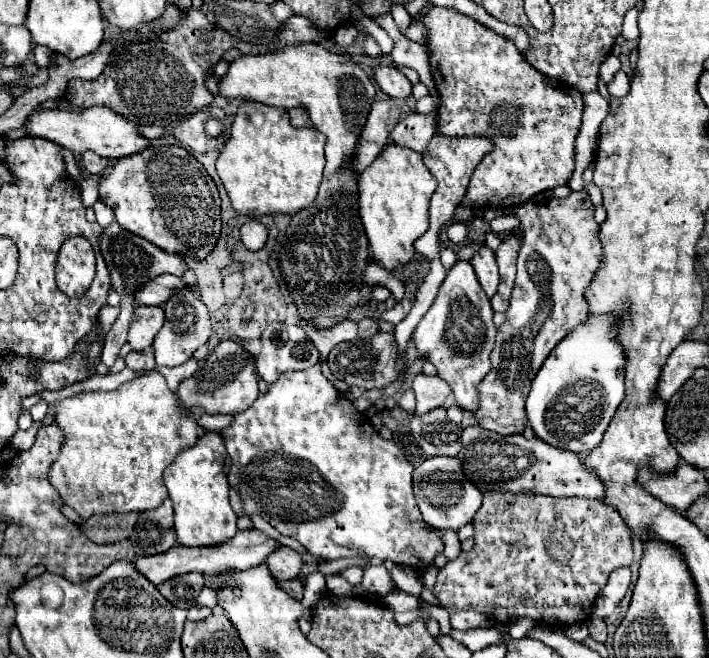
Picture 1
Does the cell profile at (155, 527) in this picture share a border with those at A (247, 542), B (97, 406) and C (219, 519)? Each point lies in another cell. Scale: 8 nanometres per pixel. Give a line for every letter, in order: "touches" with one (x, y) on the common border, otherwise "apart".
A: touches (156, 554)
B: touches (152, 509)
C: touches (173, 519)

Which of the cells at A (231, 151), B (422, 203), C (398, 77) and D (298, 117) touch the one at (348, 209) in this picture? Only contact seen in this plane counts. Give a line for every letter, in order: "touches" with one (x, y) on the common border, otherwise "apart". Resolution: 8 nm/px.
A: touches (322, 172)
B: touches (361, 219)
C: touches (374, 82)
D: touches (305, 110)

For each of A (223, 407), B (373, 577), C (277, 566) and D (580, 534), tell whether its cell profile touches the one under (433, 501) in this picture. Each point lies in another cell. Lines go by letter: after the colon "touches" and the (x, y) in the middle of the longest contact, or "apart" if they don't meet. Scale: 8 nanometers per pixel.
A: apart
B: apart
C: apart
D: touches (479, 507)

